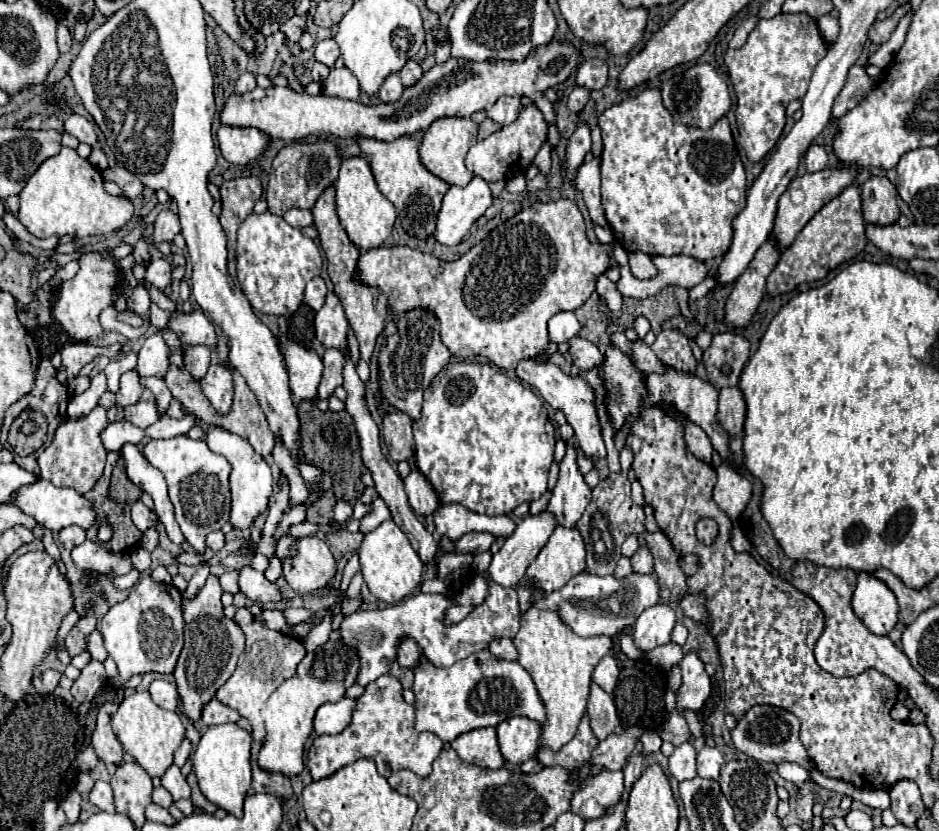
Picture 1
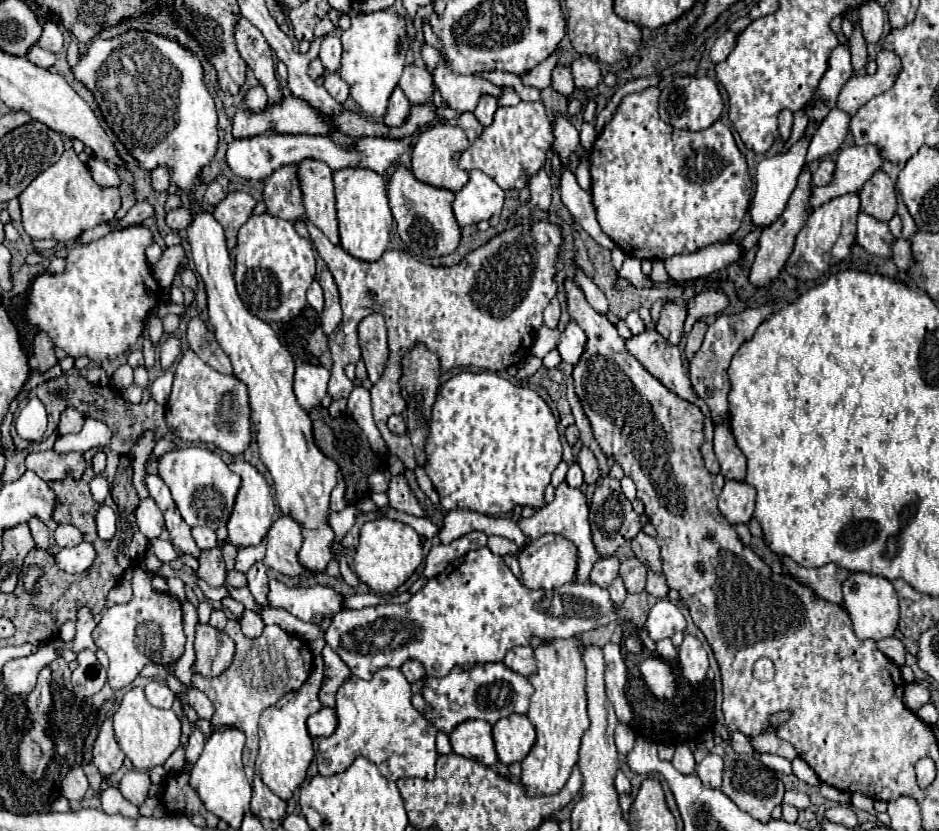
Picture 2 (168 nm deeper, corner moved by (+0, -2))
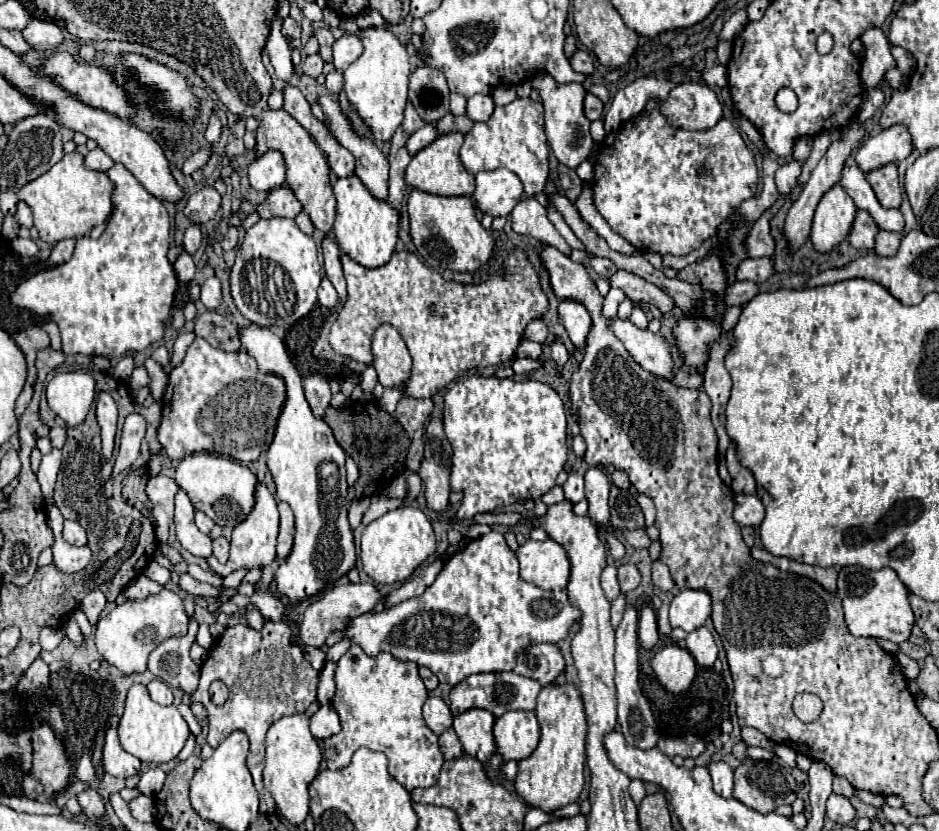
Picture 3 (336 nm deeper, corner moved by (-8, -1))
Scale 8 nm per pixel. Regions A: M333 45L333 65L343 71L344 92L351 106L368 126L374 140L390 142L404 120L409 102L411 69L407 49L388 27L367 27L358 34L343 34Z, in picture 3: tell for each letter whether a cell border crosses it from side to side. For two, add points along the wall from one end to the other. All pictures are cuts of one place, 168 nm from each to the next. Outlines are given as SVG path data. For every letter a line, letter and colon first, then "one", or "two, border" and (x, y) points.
A: two, border (358, 34), (362, 42), (362, 52), (343, 71)

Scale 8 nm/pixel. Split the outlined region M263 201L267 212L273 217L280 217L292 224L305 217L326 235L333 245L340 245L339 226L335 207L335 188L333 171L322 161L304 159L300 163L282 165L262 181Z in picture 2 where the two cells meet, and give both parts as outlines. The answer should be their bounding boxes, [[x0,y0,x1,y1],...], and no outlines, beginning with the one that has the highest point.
[[297,159,339,246],[261,163,305,224]]

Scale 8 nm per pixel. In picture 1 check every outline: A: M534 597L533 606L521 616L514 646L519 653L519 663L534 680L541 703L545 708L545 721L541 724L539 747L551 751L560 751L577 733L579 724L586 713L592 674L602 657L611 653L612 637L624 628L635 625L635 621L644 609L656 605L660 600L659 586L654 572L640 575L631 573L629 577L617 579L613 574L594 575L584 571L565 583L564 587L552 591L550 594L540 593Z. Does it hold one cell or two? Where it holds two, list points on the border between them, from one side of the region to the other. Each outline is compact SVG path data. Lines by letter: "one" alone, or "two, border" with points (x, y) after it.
A: two, border (533, 606), (551, 610), (580, 636), (609, 636), (611, 638)

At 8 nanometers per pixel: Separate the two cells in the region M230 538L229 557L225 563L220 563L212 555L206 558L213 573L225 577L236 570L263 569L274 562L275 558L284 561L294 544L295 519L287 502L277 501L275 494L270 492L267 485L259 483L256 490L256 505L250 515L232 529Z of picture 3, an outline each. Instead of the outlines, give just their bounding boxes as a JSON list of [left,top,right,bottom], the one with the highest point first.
[[206,483,279,577],[277,501,295,561]]

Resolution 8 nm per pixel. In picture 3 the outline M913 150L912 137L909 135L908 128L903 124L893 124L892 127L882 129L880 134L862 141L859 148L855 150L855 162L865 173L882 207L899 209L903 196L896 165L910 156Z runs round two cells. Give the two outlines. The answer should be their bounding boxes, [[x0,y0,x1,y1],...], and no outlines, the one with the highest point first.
[[855,124,914,173],[865,164,903,209]]

